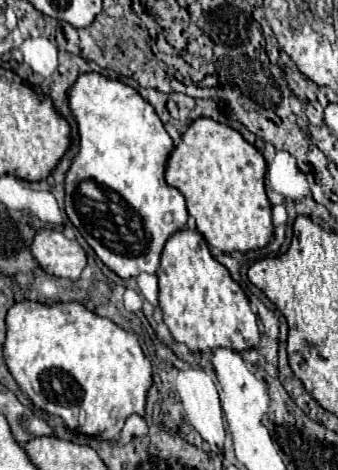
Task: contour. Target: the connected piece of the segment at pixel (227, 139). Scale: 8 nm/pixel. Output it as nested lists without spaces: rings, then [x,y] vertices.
[[[212,118],[194,120],[166,162],[166,182],[186,198],[188,214],[196,220],[204,240],[222,252],[248,252],[268,244],[274,226],[264,192],[264,174],[264,156],[234,128]]]

